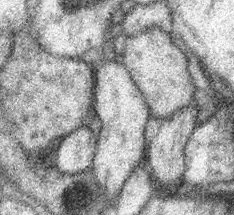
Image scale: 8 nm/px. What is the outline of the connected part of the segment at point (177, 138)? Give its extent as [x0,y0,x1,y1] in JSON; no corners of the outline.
[147,105,200,195]

